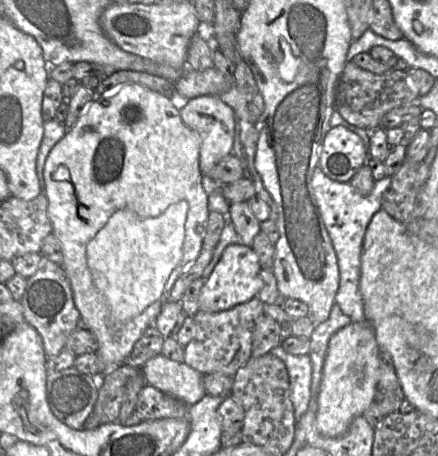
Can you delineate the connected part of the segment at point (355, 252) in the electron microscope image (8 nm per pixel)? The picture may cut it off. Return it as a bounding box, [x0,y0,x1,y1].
[312,166,392,322]

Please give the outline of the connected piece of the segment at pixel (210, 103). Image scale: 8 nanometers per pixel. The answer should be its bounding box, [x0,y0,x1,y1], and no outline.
[180,95,235,194]

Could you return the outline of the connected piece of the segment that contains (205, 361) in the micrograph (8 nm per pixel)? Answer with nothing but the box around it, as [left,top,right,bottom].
[184,296,264,377]

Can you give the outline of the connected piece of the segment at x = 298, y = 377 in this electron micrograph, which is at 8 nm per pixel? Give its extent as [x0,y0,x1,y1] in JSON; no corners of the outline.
[271,345,312,422]

